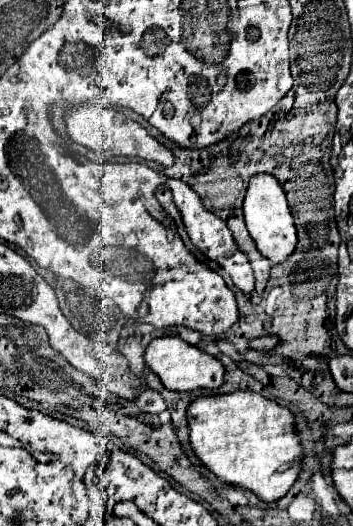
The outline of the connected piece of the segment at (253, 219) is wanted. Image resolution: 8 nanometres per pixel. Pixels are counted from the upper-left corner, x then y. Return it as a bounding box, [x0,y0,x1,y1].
[243,173,297,263]

